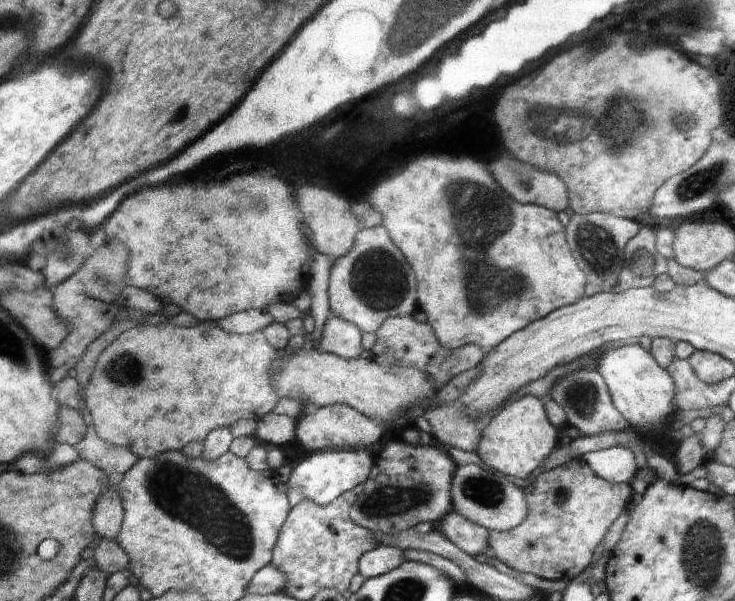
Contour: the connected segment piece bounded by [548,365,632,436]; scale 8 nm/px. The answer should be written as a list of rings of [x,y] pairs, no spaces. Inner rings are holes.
[[[583,365],[582,368],[578,366],[578,370],[556,380],[552,390],[548,392],[548,398],[564,408],[567,422],[578,428],[582,436],[592,436],[604,431],[623,431],[632,427],[613,403],[605,377],[593,366]]]

